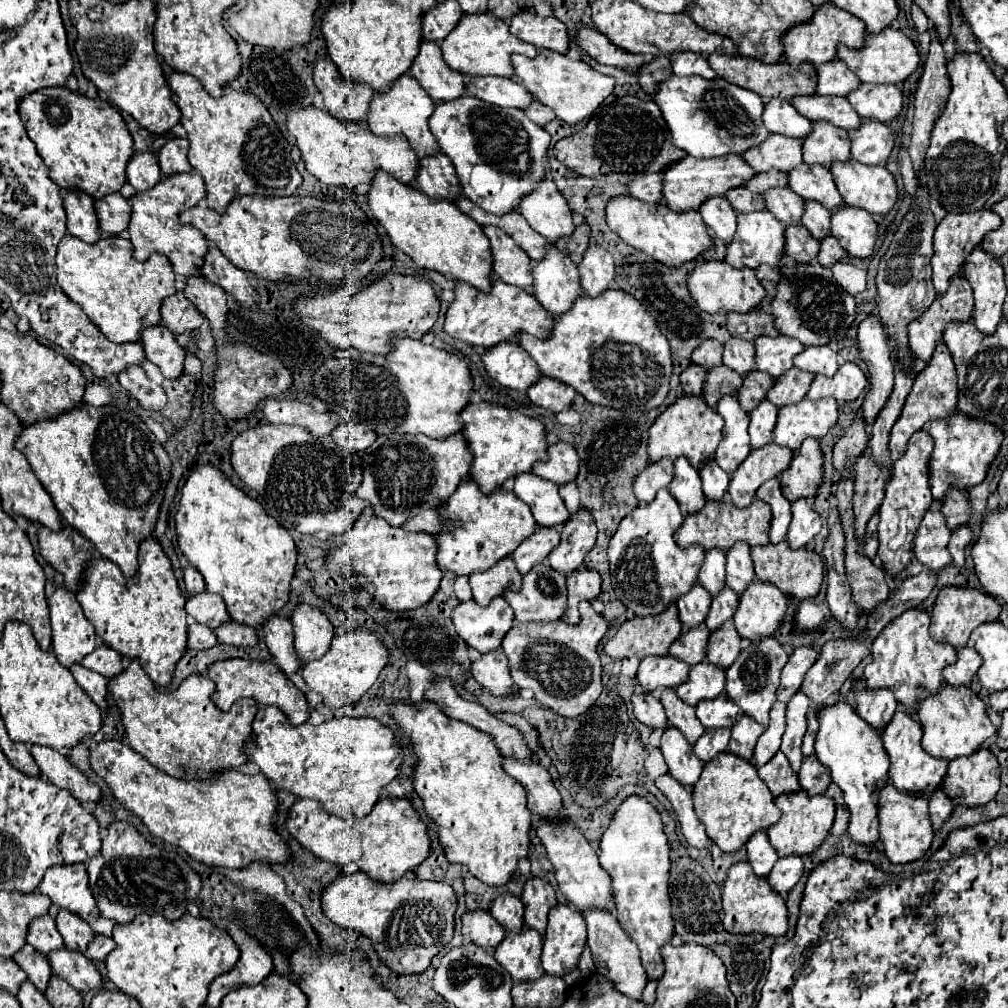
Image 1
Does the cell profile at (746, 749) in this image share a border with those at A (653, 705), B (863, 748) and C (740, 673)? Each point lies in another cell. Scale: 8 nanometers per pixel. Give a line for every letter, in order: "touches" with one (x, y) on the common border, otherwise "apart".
A: apart
B: apart
C: touches (753, 720)

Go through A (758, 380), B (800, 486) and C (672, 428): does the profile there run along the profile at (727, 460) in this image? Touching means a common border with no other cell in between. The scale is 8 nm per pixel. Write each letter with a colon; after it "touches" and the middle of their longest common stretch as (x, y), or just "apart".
A: touches (741, 407)
B: apart
C: touches (721, 432)

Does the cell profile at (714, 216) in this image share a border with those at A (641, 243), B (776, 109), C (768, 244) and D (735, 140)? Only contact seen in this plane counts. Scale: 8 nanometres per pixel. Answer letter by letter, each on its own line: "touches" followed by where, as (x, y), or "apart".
A: touches (705, 224)
B: apart
C: touches (735, 231)
D: apart

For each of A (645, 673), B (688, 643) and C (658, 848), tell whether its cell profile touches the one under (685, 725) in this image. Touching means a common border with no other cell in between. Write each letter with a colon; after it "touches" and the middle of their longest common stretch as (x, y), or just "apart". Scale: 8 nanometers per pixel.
A: touches (666, 688)
B: apart
C: apart

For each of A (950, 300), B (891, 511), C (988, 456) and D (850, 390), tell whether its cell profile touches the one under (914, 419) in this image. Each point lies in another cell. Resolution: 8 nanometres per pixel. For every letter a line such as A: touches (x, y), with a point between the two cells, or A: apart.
A: touches (933, 351)
B: touches (910, 438)
C: touches (939, 419)
D: apart

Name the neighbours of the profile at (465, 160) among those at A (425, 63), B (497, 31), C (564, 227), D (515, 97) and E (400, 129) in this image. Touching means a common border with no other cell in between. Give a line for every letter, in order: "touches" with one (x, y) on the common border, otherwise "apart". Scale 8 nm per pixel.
A: touches (452, 101)
B: apart
C: touches (531, 193)
D: touches (493, 103)
E: touches (430, 130)

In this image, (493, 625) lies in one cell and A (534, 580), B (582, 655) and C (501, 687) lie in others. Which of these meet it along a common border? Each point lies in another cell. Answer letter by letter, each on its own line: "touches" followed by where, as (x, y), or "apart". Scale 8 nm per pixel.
A: touches (510, 607)
B: touches (506, 634)
C: touches (491, 651)

